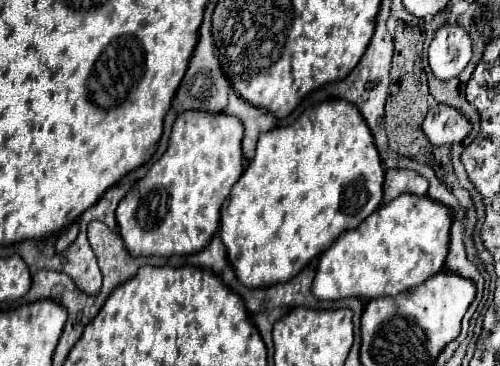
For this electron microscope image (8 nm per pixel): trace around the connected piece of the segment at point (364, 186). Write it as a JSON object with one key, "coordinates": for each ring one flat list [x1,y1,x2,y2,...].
{"coordinates":[[332,99,332,101,318,103,310,109,306,109,292,125,272,129,270,133,262,133,262,137,258,139,258,145,256,145,254,159,248,163,242,177,234,183,234,187,228,195,228,201,220,209,220,237,226,247,228,261,236,271,238,281,242,281,242,285,246,285,246,287,268,287,268,285,290,281,314,257,322,255,344,231,358,227,366,217,370,217,378,209,378,205,382,203,382,183,384,183,384,167,382,167,380,155,378,155,378,149,374,145,374,139,370,135,370,129,366,125,364,117,358,113,358,109,344,99]]}

